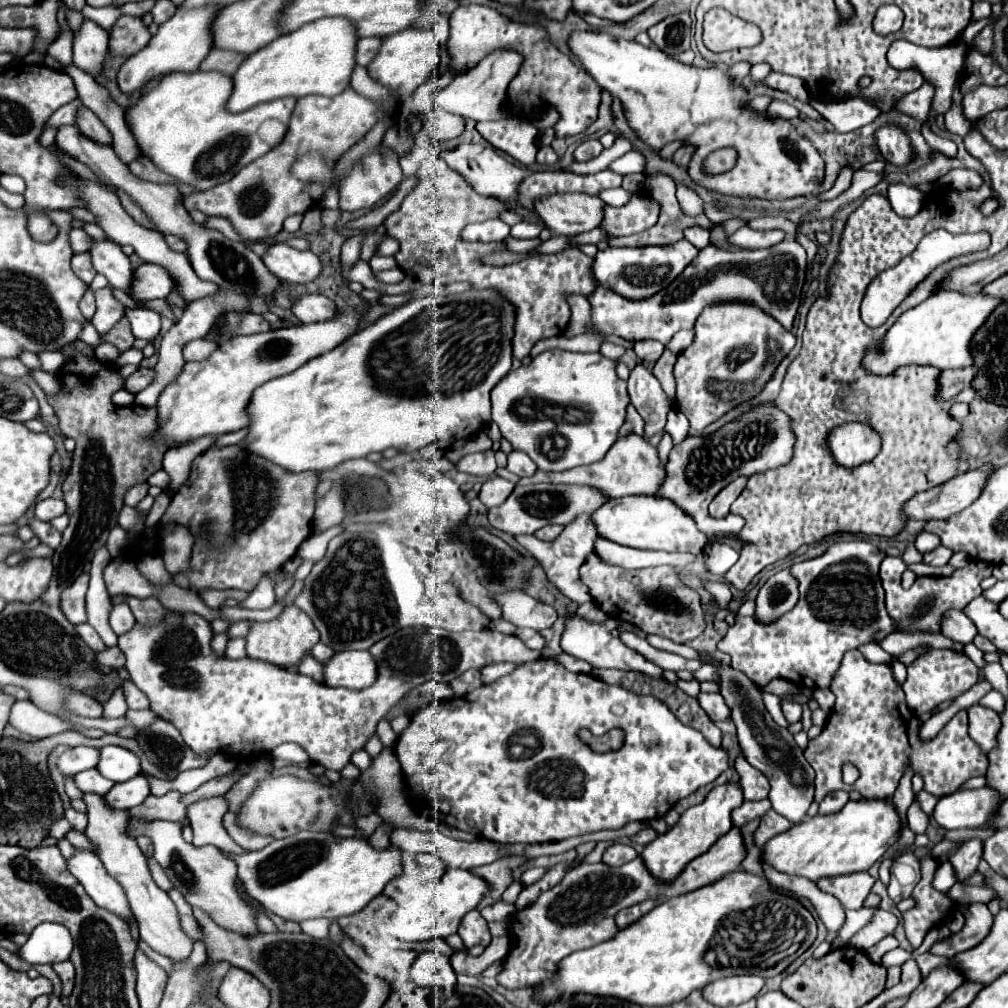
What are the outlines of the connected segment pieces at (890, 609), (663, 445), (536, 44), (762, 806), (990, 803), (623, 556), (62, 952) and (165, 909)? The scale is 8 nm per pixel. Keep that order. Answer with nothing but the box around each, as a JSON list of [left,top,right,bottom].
[[881,557,995,633],[656,433,673,463],[449,5,601,138],[731,799,771,827],[933,787,1003,829],[595,537,695,569],[19,923,73,965],[83,793,193,961]]

